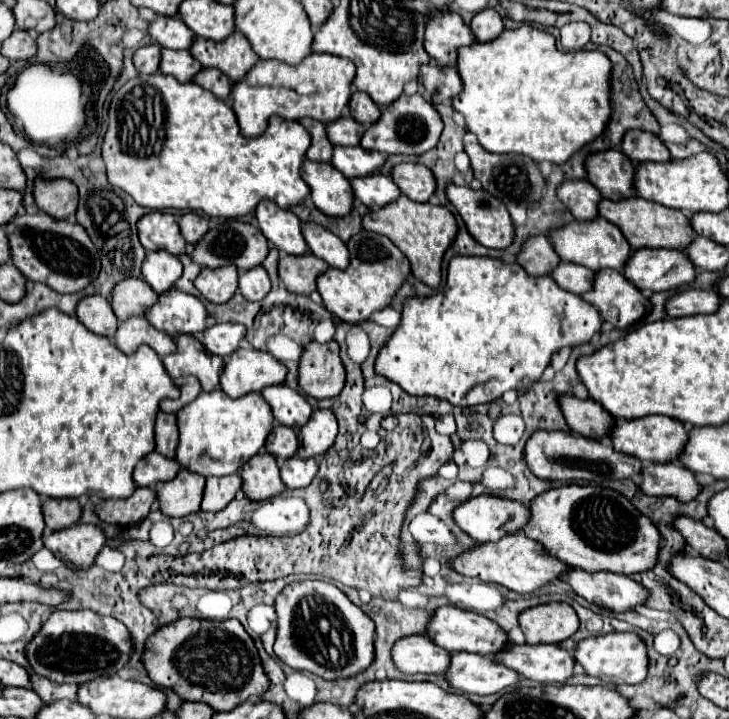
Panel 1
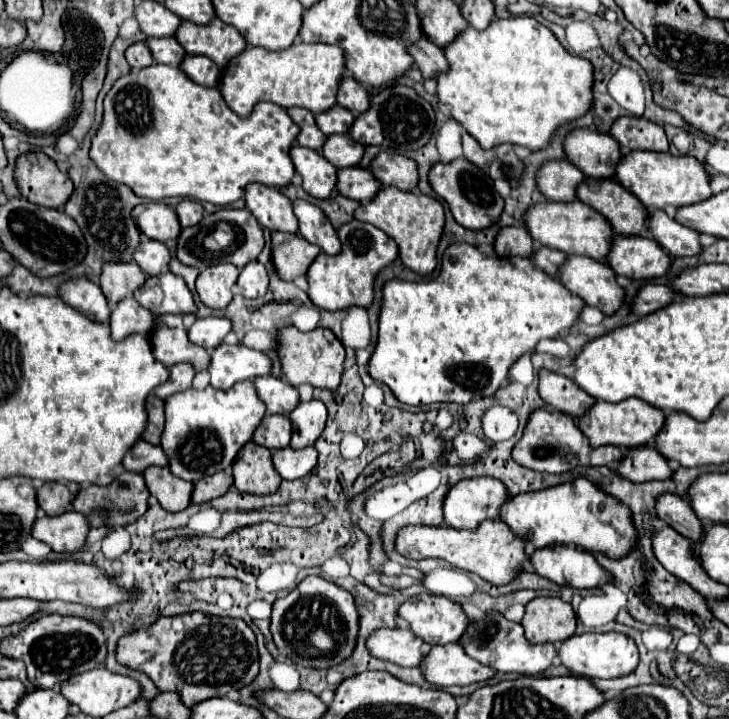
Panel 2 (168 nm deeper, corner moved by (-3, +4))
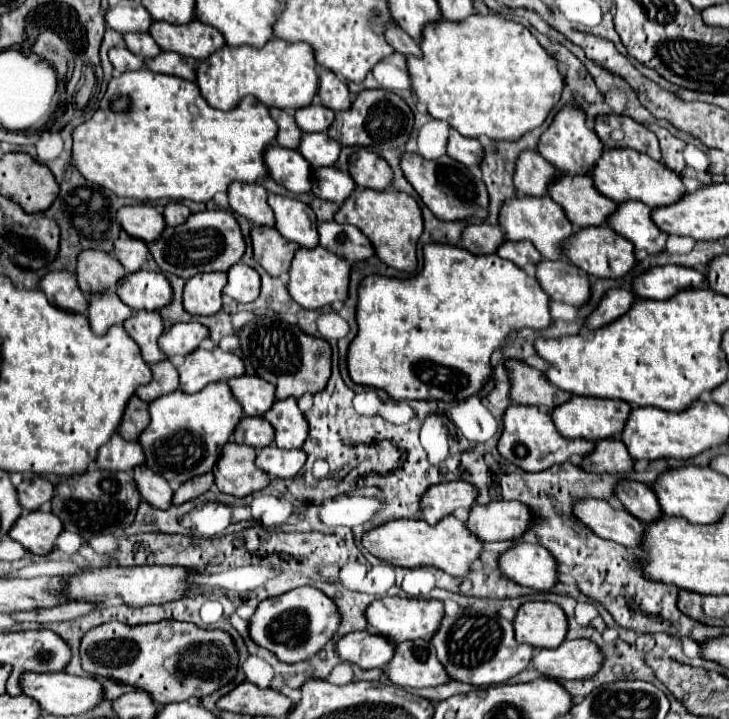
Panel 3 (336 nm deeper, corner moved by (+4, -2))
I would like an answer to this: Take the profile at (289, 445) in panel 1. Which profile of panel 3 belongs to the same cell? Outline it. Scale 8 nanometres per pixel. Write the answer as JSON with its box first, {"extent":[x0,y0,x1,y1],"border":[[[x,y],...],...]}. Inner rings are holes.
{"extent":[233,417,275,449],"border":[[[243,417],[233,433],[233,441],[263,449],[275,441],[275,429],[263,417]]]}

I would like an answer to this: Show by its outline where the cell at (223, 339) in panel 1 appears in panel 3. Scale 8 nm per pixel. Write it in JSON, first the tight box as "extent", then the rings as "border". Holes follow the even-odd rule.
{"extent":[161,323,209,368],"border":[[[175,323],[161,335],[161,349],[163,349],[163,353],[169,355],[169,360],[173,365],[179,368],[185,361],[187,353],[193,353],[199,347],[199,343],[207,337],[209,337],[209,329],[201,323]]]}

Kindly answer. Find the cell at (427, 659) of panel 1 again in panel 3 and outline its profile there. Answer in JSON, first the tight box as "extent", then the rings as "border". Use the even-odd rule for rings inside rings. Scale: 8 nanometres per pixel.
{"extent":[335,631,395,669],"border":[[[355,631],[341,637],[339,643],[335,645],[335,651],[343,661],[351,661],[361,669],[377,669],[377,667],[383,669],[393,659],[395,651],[393,645],[395,643],[391,643],[383,635],[369,631]]]}

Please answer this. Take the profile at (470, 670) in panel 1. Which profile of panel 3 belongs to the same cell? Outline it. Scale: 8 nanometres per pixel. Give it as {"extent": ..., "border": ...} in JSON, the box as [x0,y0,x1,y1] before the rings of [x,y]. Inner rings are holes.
{"extent":[385,641,451,687],"border":[[[405,641],[395,649],[393,661],[385,667],[391,683],[399,687],[437,687],[451,683],[447,669],[433,653],[431,643]]]}

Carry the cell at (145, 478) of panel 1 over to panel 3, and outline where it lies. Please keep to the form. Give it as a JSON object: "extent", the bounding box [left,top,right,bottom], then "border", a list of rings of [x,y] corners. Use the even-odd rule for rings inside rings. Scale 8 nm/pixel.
{"extent":[97,435,145,471],"border":[[[113,435],[97,455],[97,465],[109,471],[129,471],[141,463],[145,463],[143,447],[137,441],[125,441],[121,435]]]}

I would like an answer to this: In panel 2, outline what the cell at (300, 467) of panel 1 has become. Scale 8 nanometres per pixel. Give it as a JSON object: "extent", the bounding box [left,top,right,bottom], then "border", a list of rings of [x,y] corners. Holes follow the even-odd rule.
{"extent":[272,447,318,479],"border":[[[284,447],[280,451],[274,451],[272,463],[276,471],[282,475],[282,479],[300,479],[316,467],[316,457],[318,453],[314,447],[304,449]]]}

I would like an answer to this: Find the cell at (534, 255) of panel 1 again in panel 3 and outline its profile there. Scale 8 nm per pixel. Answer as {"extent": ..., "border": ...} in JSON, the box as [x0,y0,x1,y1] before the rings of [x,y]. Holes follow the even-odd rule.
{"extent":[463,225,505,255],"border":[[[469,225],[463,231],[463,247],[475,255],[497,253],[499,245],[505,241],[503,229],[499,225]]]}

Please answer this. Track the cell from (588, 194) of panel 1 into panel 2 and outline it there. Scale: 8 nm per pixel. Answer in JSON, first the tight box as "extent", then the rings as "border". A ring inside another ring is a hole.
{"extent":[536,159,584,201],"border":[[[550,159],[536,171],[540,193],[552,201],[576,201],[576,183],[582,179],[584,173],[566,159]]]}

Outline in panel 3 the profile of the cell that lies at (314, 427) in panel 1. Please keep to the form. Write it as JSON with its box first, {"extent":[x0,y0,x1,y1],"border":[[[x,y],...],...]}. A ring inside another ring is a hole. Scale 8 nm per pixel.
{"extent":[265,399,309,449],"border":[[[297,399],[275,401],[273,409],[265,413],[265,419],[275,429],[275,445],[279,449],[301,449],[309,437],[309,425],[297,407]]]}

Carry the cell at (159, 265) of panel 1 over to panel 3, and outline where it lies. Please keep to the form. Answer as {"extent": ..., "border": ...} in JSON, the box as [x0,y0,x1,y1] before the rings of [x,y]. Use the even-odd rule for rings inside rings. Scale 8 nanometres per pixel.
{"extent":[115,233,151,273],"border":[[[121,233],[115,245],[115,257],[121,261],[127,273],[135,273],[147,263],[147,259],[151,257],[151,251],[143,241],[137,241],[135,237]]]}

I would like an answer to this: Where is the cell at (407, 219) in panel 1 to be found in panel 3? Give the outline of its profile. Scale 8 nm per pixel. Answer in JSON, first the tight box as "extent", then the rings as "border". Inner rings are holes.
{"extent":[335,189,423,273],"border":[[[355,189],[353,195],[335,213],[335,221],[349,223],[361,229],[373,243],[377,257],[389,267],[407,273],[413,273],[417,269],[417,243],[423,233],[423,215],[417,201],[411,195],[405,195],[395,189]]]}

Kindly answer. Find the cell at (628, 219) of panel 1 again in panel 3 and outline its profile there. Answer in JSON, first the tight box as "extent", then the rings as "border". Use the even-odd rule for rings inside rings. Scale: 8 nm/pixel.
{"extent":[549,175,617,229],"border":[[[559,175],[549,187],[549,197],[565,209],[567,219],[579,229],[601,227],[617,211],[617,203],[595,189],[591,175]]]}

